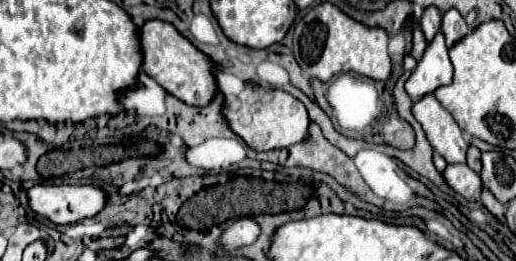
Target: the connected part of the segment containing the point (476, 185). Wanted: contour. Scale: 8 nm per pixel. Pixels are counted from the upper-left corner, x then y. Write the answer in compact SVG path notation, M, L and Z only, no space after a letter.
M468 164L462 166L446 166L444 170L444 178L448 182L448 186L458 192L460 196L464 196L470 202L480 202L480 192L482 192L482 180L480 176L468 168Z

